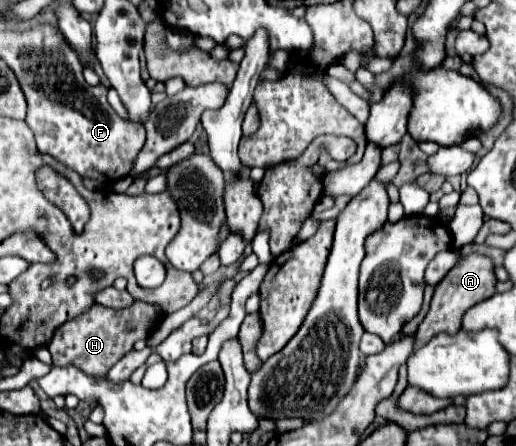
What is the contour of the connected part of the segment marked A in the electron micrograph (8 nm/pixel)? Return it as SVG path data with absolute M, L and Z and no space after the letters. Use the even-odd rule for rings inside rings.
M462 254L458 264L444 276L444 280L436 286L436 292L432 296L432 304L430 310L424 318L424 322L418 326L416 332L416 346L426 344L432 336L446 332L446 334L454 334L454 328L460 328L462 324L462 316L468 308L472 308L474 304L490 298L496 292L496 276L494 276L494 262L492 258L484 256L484 254Z

